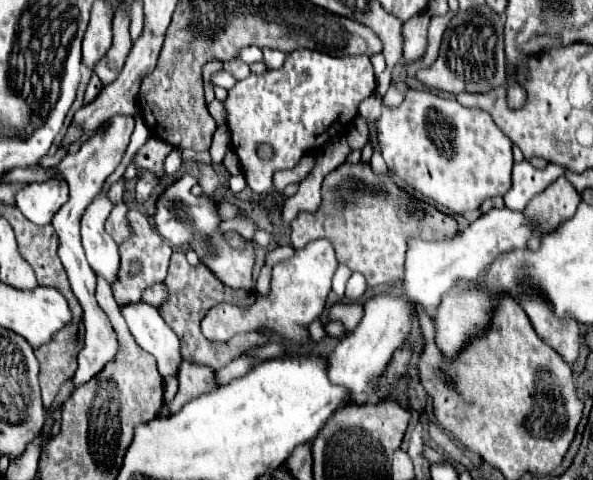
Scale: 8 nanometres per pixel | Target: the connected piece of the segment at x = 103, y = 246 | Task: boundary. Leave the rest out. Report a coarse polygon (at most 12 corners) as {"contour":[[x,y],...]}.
{"contour":[[108,183],[80,219],[82,247],[94,273],[114,283],[118,245],[104,231]]}

